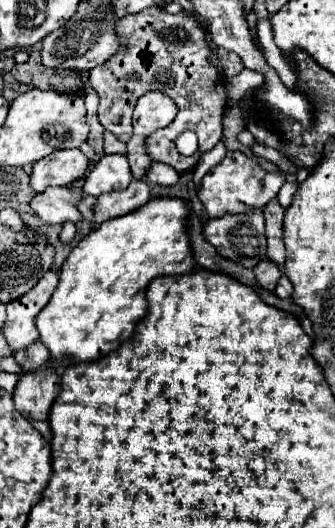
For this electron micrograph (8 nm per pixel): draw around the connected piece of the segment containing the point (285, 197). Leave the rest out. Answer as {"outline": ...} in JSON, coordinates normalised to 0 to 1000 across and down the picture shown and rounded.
{"outline":[[[854,345],[854,348],[836,356],[830,383],[836,383],[848,394],[854,394],[854,390],[866,390],[872,371],[878,371],[878,364],[884,364],[884,356],[890,356],[890,345]]]}

